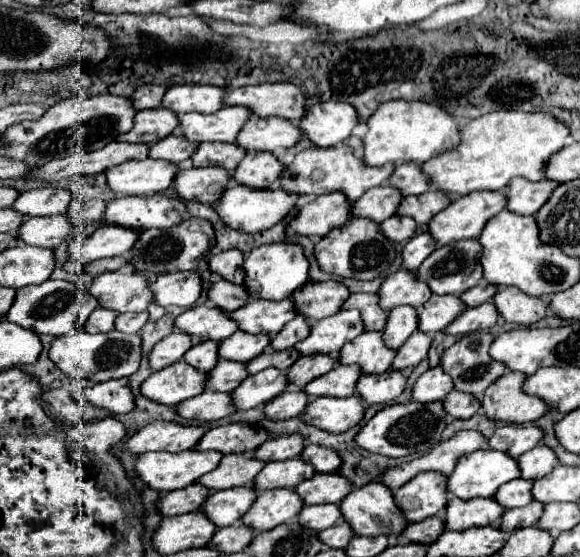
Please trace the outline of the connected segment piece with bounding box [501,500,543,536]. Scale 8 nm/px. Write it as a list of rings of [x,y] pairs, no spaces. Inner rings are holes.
[[[531,502],[523,508],[511,508],[503,514],[503,524],[501,530],[505,536],[513,534],[519,528],[527,528],[527,526],[537,526],[539,518],[543,514],[543,504],[541,502]]]

